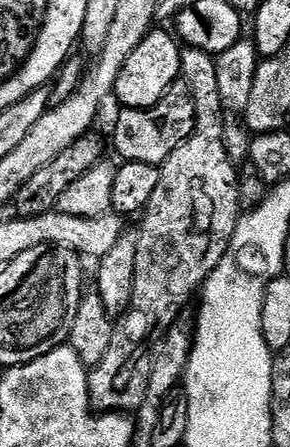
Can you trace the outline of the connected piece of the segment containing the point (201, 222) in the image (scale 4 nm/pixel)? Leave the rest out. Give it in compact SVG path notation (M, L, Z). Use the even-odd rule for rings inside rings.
M186 47L180 57L180 79L192 93L196 105L194 131L161 164L160 185L152 193L146 210L141 216L142 231L137 232L136 281L132 285L132 301L124 314L117 316L112 333L112 345L104 353L104 361L89 372L90 402L98 413L122 413L137 408L148 389L156 348L163 342L166 332L183 314L182 306L199 294L207 277L220 265L224 253L230 248L234 230L240 218L238 205L238 180L240 171L225 152L224 108L220 97L220 85L216 82L216 58L207 51Z

